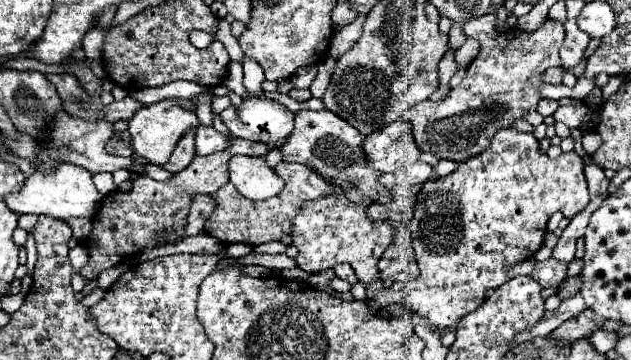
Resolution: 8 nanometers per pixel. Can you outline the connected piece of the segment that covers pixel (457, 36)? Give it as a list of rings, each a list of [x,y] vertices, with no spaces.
[[[454,23],[452,29],[450,29],[450,33],[448,33],[448,47],[452,51],[456,51],[464,41],[466,41],[466,35],[462,31],[462,23]]]

